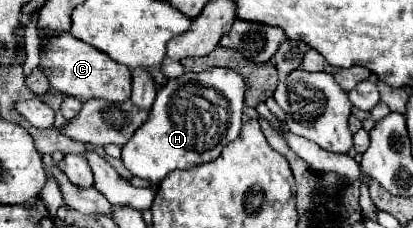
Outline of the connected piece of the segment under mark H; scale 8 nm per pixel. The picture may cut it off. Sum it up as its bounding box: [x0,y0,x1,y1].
[121,67,245,185]

